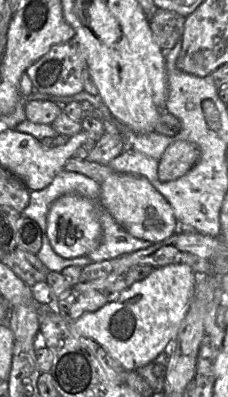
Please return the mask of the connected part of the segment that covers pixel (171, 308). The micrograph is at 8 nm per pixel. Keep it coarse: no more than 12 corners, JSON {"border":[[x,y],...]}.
{"border":[[156,267],[71,322],[126,371],[175,339],[197,274]]}

